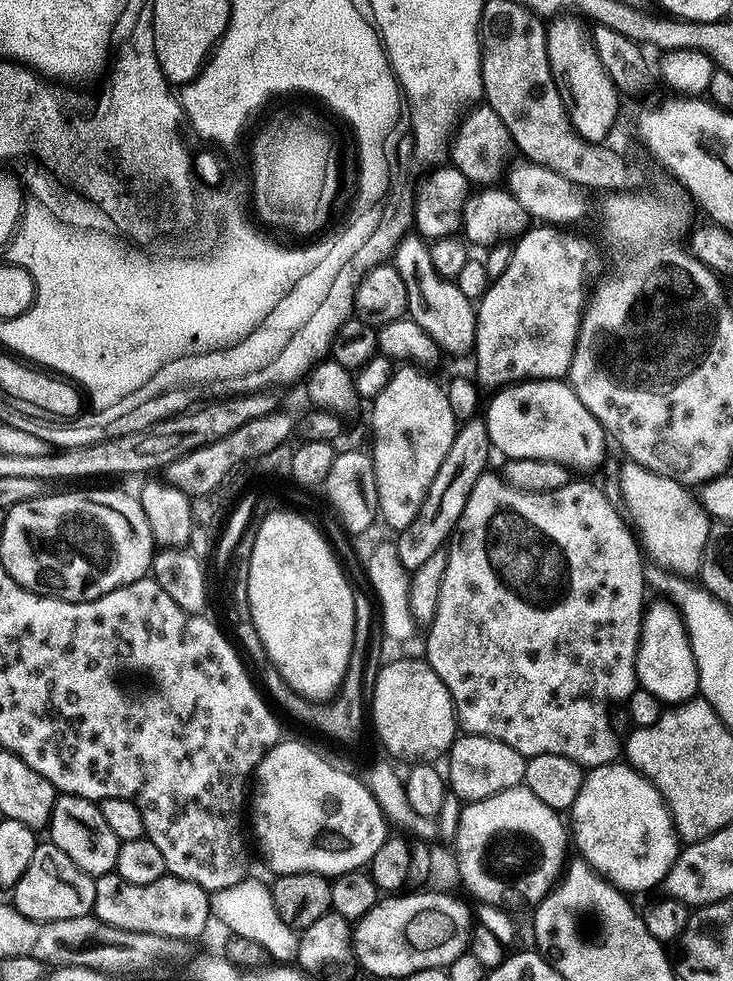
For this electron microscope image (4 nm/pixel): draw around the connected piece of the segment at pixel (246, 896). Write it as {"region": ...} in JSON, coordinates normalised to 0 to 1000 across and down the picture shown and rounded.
{"region":[[[334,895],[323,901],[315,901],[288,910],[286,930],[312,946],[315,953],[345,957],[362,966],[367,976],[377,981],[402,980],[404,969],[409,963],[405,947],[393,946],[385,936],[379,936],[379,928],[374,928],[371,907],[364,900]]]}

